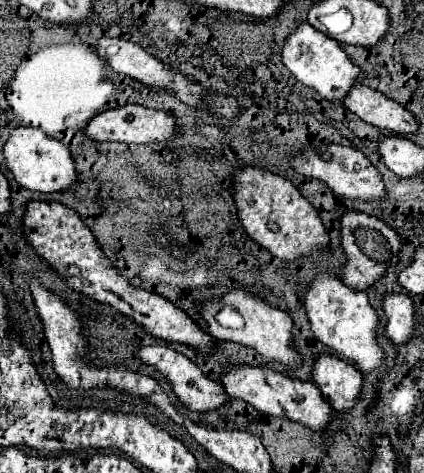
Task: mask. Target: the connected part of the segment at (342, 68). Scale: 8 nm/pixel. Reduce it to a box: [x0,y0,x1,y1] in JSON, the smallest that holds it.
[282,23,362,103]

